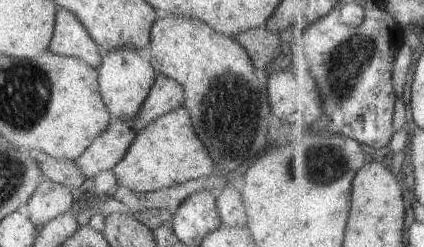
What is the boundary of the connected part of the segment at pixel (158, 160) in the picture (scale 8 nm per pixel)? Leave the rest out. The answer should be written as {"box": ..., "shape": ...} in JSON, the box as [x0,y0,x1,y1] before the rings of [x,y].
{"box":[111,106,214,194],"shape":[[[180,106],[148,122],[138,132],[124,157],[111,170],[116,176],[117,185],[142,194],[213,175],[214,162],[194,134],[188,112]]]}

